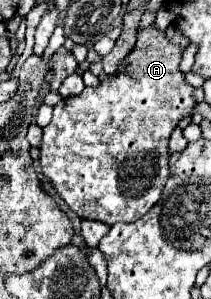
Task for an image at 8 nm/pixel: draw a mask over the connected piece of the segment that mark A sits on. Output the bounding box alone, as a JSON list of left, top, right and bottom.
[39,24,195,226]

